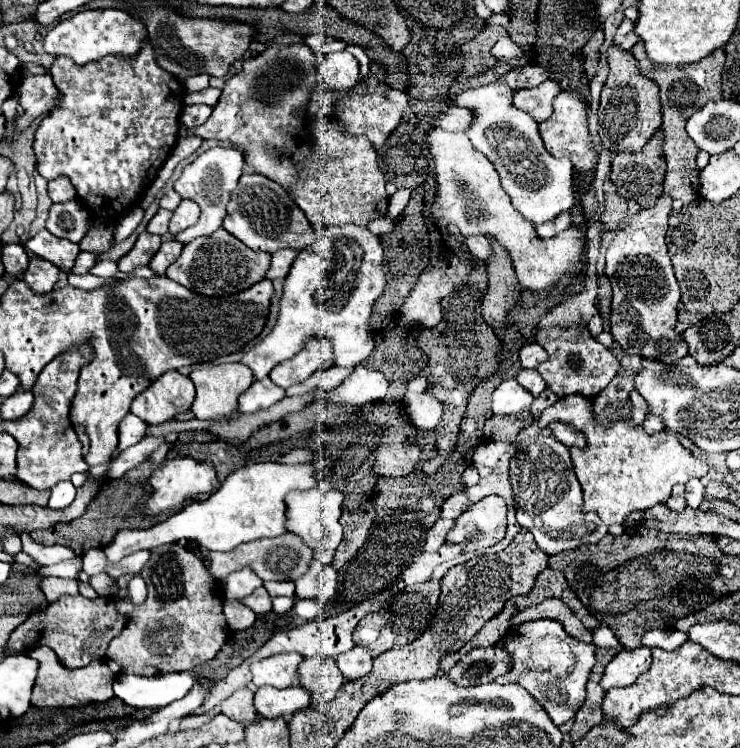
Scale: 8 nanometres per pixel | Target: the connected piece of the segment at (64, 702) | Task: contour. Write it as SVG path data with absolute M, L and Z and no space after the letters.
M36 647L28 651L28 655L40 661L38 679L36 679L34 693L32 693L32 705L36 707L56 707L56 705L58 707L78 707L84 703L102 703L114 697L114 691L112 691L114 673L106 667L104 661L94 661L86 667L70 671L68 667L62 667L58 655L54 655L50 647Z

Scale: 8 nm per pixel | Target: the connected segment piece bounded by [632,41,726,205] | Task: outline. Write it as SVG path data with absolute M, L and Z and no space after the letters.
M638 41L634 47L634 57L638 61L640 71L658 83L660 87L660 101L662 101L662 129L664 129L664 155L668 163L666 179L664 179L664 193L672 199L680 199L684 205L690 205L694 199L698 199L698 165L696 165L696 143L686 133L686 121L696 113L700 107L704 107L708 101L720 101L722 99L722 67L724 67L724 49L718 49L710 53L702 63L696 63L694 67L654 67L650 59L646 59L646 49L642 47L642 41Z

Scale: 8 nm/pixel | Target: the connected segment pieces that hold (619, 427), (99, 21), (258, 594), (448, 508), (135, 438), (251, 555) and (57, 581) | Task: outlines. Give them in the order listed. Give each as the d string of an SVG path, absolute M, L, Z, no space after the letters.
M622 421L612 427L594 427L586 437L586 449L570 449L572 463L584 491L584 511L596 511L606 525L622 525L628 513L666 503L674 485L688 483L692 477L704 477L710 469L682 447L670 431L646 435L642 425Z
M92 9L78 11L72 17L60 21L52 31L48 31L44 39L44 49L52 57L70 57L74 63L78 63L78 67L82 67L106 55L134 57L146 41L146 25L140 19L120 9Z
M264 587L256 589L252 595L242 599L242 603L246 607L250 607L254 613L268 613L272 609L272 599L270 599L270 595L268 595L268 591Z
M466 491L454 493L442 505L442 519L458 519L468 507L470 507L470 499L468 499Z
M128 413L128 415L122 419L122 423L120 423L118 429L122 431L122 433L118 431L118 435L120 435L118 449L124 451L124 449L128 449L130 445L142 441L142 437L144 437L144 433L146 433L146 423L144 423L142 419L136 417L136 415Z
M284 533L284 535L272 537L272 539L258 539L254 543L242 543L242 547L236 547L230 553L208 551L206 569L218 581L224 581L232 571L238 571L242 567L252 567L258 573L258 577L264 581L286 581L286 579L296 581L306 573L312 557L314 557L312 547L306 547L306 543L302 543L302 539L298 539L298 535Z
M46 577L40 583L42 591L46 593L48 601L56 601L60 595L70 593L76 595L78 593L78 581L76 579L62 579L62 577Z

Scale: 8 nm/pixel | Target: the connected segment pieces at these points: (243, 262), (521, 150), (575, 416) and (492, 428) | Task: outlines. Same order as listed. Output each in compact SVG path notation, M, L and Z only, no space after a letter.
M218 229L214 235L194 239L190 245L184 245L182 255L166 269L166 277L200 295L232 295L262 281L266 277L266 269L270 269L270 255L252 251L226 229Z
M492 83L486 87L462 91L456 97L456 105L476 111L476 119L466 131L474 149L492 161L514 209L534 225L540 225L544 221L552 221L560 211L574 207L574 167L570 159L556 159L546 151L538 131L538 121L534 121L534 117L526 115L524 111L518 111L510 97L510 87Z
M568 395L560 399L554 407L546 409L542 417L556 417L556 421L564 421L570 425L600 425L590 411L590 399L582 395Z
M522 411L516 415L492 415L486 423L484 423L484 435L490 441L506 441L512 443L516 439L516 435L528 427L530 423L534 423L534 417L530 411Z

